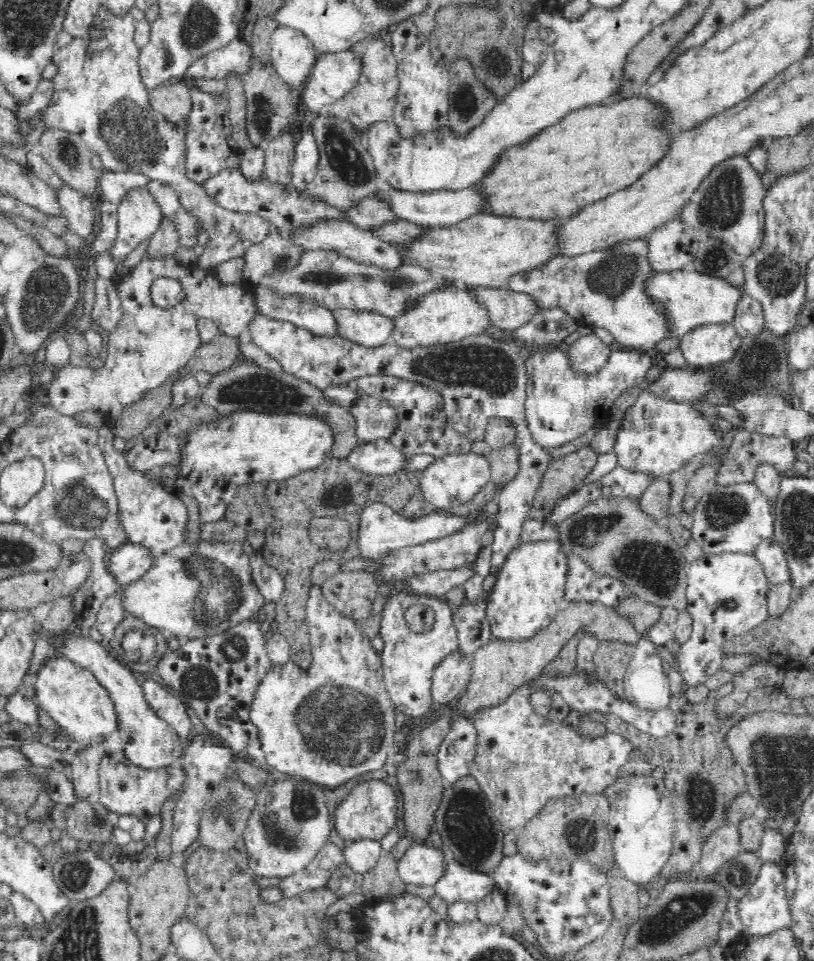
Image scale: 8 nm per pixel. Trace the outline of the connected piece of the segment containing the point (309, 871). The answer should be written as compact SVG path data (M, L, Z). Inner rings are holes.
M327 841L306 869L281 879L278 884L280 894L286 900L290 900L301 892L326 886L331 872L334 872L342 860L343 851Z

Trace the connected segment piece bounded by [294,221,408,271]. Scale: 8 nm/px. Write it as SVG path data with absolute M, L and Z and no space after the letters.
M334 221L320 225L321 226L311 229L310 231L307 229L306 233L302 233L301 231L298 235L294 235L295 241L301 242L307 250L334 250L342 255L346 255L350 260L358 264L373 266L378 270L402 270L402 268L408 264L402 253L390 247L390 244L384 242L376 233L357 228L355 224L350 221Z

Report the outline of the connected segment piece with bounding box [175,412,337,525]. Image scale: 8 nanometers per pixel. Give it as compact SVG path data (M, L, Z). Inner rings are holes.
M236 412L222 417L218 426L198 428L183 450L184 464L176 474L178 490L198 502L200 525L224 519L226 503L245 482L281 481L316 470L331 457L336 428L326 416L314 413L268 414Z

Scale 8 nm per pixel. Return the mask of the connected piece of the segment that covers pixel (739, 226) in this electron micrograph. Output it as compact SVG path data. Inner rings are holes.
M734 158L717 167L682 208L678 220L698 230L703 237L716 237L729 245L742 259L755 256L766 235L763 201L767 196L762 180L746 158Z

